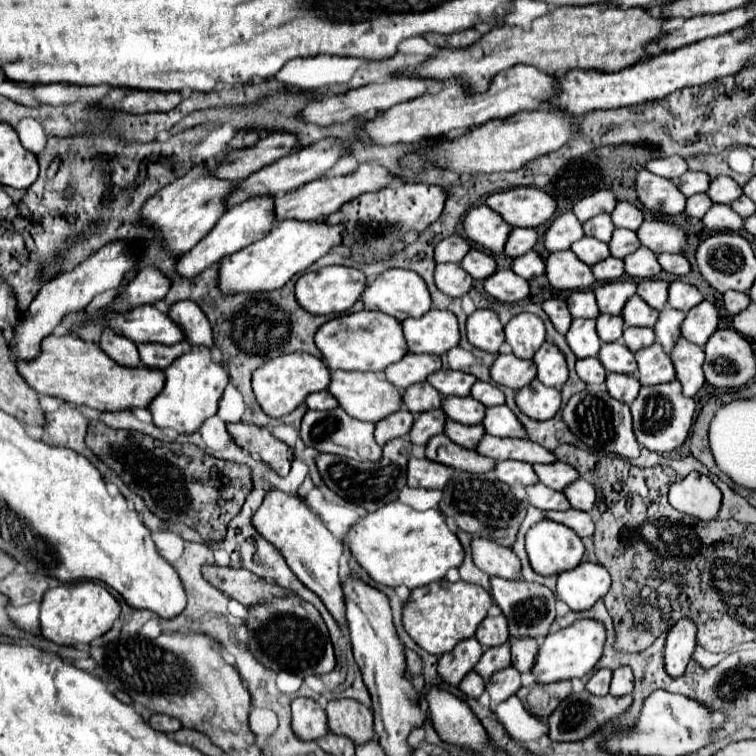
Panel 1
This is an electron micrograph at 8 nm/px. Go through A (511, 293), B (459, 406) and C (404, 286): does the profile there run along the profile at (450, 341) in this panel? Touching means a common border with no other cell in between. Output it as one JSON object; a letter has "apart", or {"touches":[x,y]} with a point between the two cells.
{"A":"apart","B":"apart","C":{"touches":[416,317]}}

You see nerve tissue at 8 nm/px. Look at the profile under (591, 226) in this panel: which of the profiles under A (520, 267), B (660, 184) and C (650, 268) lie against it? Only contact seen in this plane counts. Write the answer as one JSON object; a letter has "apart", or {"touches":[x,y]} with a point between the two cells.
{"A":"apart","B":"apart","C":"apart"}

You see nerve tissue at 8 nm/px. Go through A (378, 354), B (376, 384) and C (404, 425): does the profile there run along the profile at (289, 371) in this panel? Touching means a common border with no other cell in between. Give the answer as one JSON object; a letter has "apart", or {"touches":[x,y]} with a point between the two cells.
{"A":{"touches":[326,364]},"B":{"touches":[329,379]},"C":"apart"}

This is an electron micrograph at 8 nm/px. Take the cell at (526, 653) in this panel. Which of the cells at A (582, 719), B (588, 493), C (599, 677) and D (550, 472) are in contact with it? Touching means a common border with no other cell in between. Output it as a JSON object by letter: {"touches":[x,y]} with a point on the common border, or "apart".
{"A":"apart","B":"apart","C":"apart","D":"apart"}

